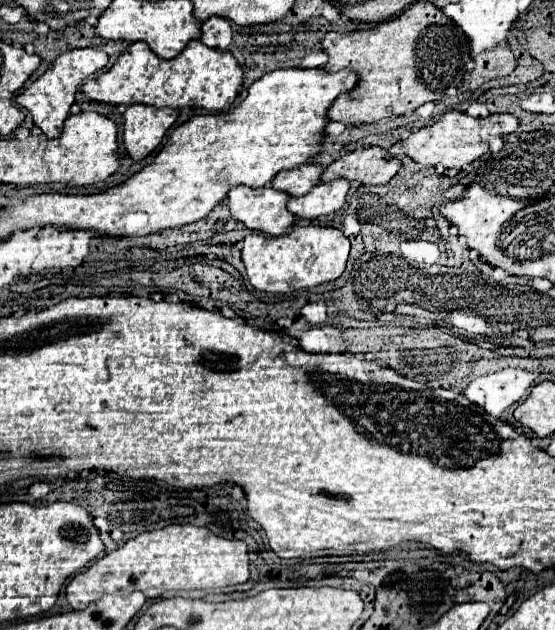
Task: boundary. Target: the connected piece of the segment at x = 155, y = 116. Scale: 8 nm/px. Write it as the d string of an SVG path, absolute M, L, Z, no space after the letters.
M128 105L124 113L124 147L134 161L150 155L176 121L178 111L150 105Z

